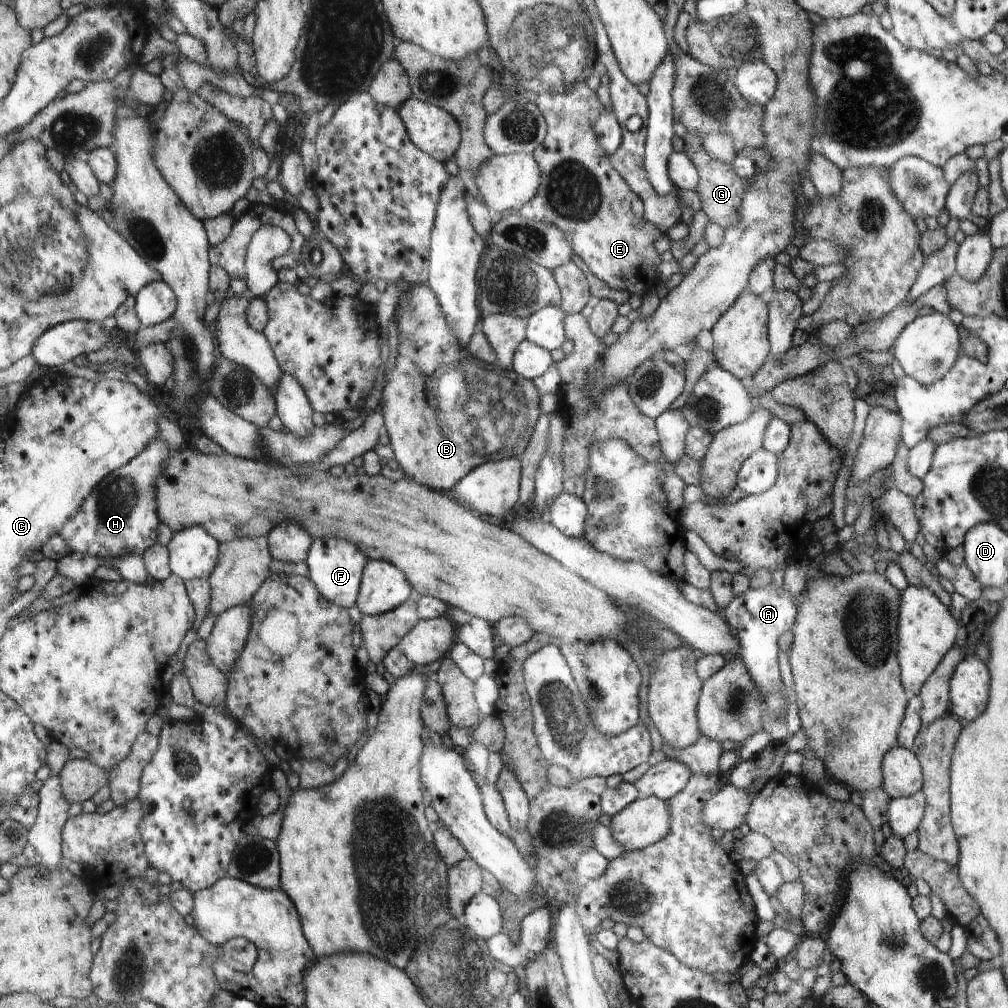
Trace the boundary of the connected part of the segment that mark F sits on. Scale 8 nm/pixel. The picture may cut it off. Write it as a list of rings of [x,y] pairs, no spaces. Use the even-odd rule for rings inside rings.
[[[317,538],[308,553],[308,577],[323,593],[324,598],[344,608],[352,608],[359,598],[362,588],[363,570],[366,568],[368,556],[354,546],[353,542],[342,538]]]

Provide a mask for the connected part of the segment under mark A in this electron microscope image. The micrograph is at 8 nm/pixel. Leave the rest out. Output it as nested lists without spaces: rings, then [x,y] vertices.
[[[770,583],[764,588],[749,588],[745,593],[732,599],[732,602],[721,611],[725,621],[731,628],[732,634],[736,636],[740,644],[740,658],[748,672],[752,675],[754,682],[758,684],[764,702],[766,702],[766,716],[764,716],[764,730],[756,734],[738,747],[738,758],[740,761],[755,759],[762,754],[768,746],[779,745],[790,737],[785,721],[785,698],[784,684],[782,682],[779,664],[777,660],[779,648],[778,638],[780,634],[791,631],[795,626],[796,608],[792,606],[792,600],[787,590],[783,587],[776,588]]]

